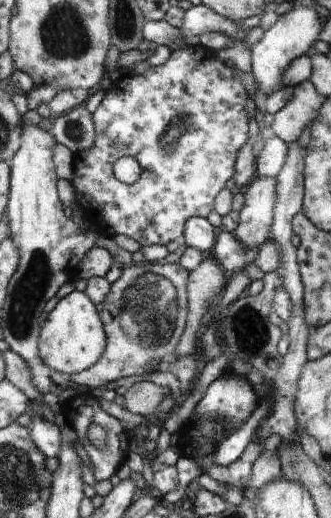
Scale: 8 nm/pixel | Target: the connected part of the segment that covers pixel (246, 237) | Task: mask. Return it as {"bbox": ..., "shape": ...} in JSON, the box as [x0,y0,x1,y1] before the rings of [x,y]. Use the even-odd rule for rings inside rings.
{"bbox":[232,177,276,249],"shape":[[[254,177],[244,191],[244,205],[238,211],[238,225],[232,235],[246,247],[256,249],[268,239],[272,207],[276,207],[274,177]]]}

